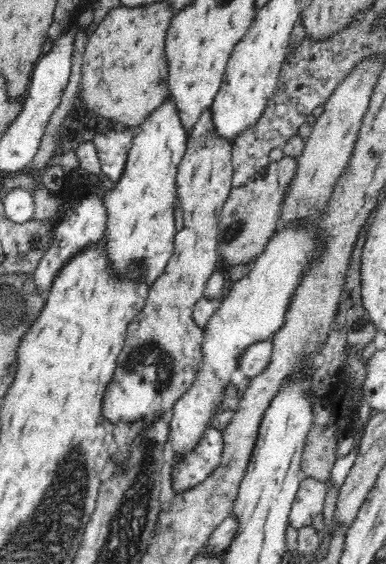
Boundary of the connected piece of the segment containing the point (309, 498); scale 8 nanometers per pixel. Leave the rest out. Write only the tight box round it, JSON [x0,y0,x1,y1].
[288,475,327,530]

